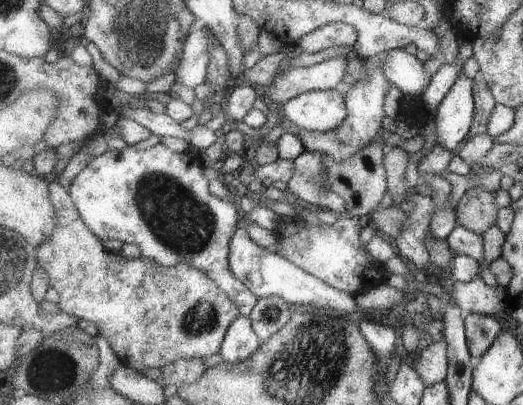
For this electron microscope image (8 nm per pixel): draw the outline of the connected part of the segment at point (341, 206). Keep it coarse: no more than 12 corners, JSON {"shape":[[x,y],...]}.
{"shape":[[305,149],[292,161],[288,189],[310,208],[346,215],[330,189],[326,153]]}

